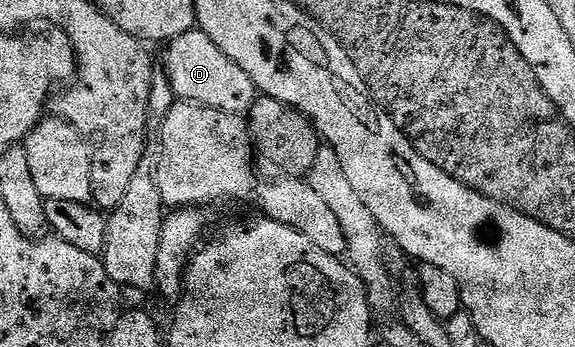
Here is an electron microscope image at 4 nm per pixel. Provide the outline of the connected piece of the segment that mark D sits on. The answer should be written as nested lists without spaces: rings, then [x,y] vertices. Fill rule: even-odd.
[[[194,28],[183,32],[183,36],[168,43],[163,71],[170,78],[171,88],[182,102],[195,102],[228,114],[248,115],[259,97],[257,85],[211,40],[201,29]]]

